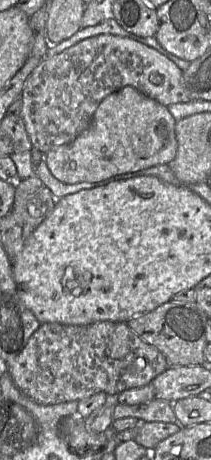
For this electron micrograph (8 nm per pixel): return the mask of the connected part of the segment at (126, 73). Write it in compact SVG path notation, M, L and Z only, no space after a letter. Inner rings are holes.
M111 34L90 37L59 54L46 57L27 78L21 93L20 116L24 120L32 146L46 154L55 147L73 142L90 126L102 100L125 86L134 87L166 107L179 102L192 101L184 90L183 71L165 55L126 37Z

